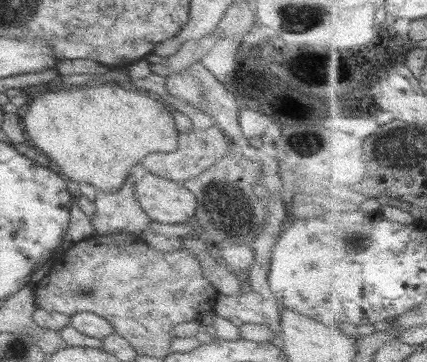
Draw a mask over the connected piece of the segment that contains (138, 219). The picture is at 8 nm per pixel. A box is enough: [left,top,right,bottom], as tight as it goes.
[91,174,151,237]

